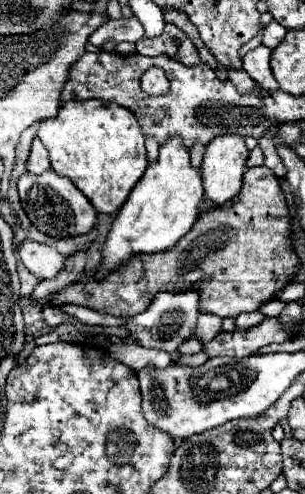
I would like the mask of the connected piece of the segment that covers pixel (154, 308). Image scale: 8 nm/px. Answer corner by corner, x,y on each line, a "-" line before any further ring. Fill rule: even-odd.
197,291
157,293
147,311
127,321
127,329
131,331
131,337
141,347
163,349
163,351
173,353
183,343
183,339
191,337
191,331
197,327
197,317
199,317
199,293

